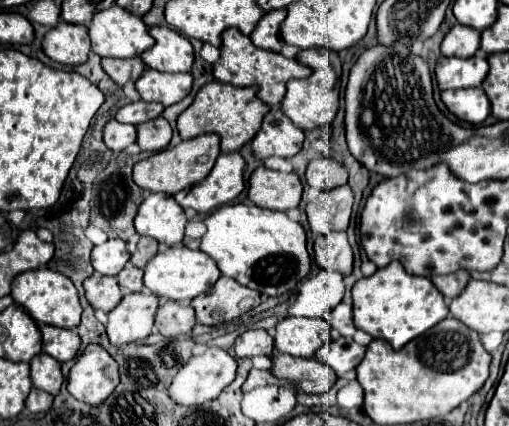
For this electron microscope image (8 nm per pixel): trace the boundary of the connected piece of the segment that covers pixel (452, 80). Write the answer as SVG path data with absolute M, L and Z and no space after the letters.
M477 52L473 58L439 58L435 66L435 78L439 90L447 88L473 88L481 86L487 76L485 52Z

